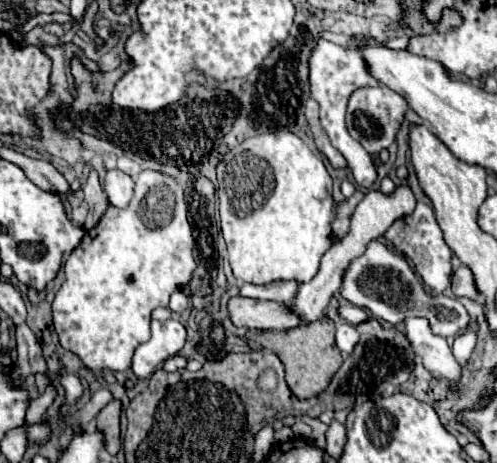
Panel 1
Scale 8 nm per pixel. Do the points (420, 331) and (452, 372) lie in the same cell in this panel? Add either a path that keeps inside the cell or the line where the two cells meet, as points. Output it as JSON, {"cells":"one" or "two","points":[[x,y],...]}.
{"cells":"one","points":[[442,354]]}

